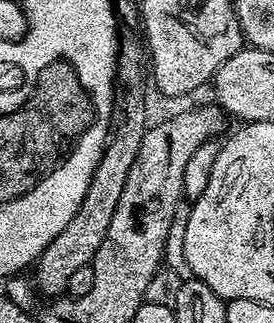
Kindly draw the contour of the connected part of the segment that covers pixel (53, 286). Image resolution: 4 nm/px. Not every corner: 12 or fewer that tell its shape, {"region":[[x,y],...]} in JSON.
{"region":[[122,42],[115,122],[87,193],[37,258],[61,297],[90,266],[147,130],[143,51]]}

